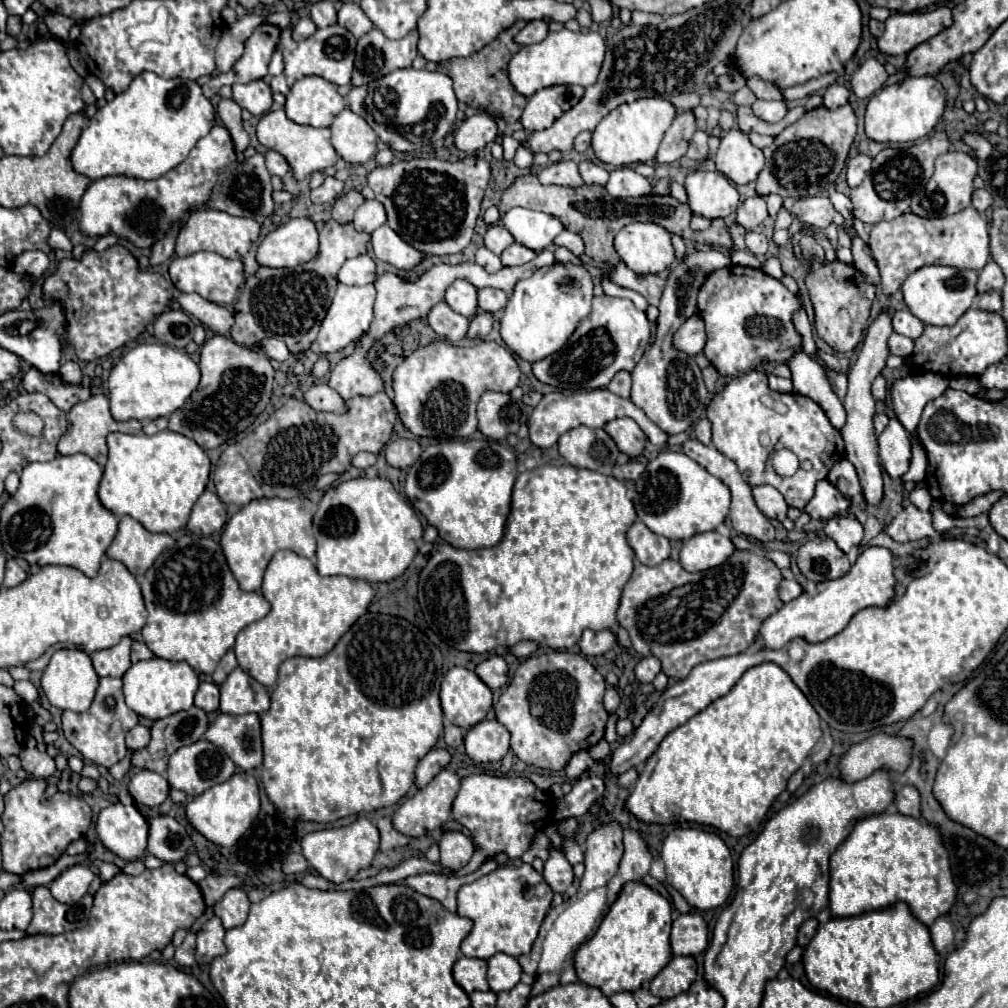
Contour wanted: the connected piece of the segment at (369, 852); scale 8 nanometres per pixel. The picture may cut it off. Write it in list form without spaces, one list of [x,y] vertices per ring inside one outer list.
[[[360,817],[346,827],[308,833],[302,837],[300,847],[302,847],[302,855],[306,857],[310,867],[316,869],[318,875],[322,875],[332,883],[344,883],[352,879],[360,869],[366,869],[372,865],[372,859],[378,851],[378,841],[380,841],[378,829],[366,817]]]

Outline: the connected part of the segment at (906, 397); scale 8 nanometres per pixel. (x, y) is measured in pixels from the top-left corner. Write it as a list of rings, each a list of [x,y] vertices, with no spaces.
[[[912,373],[904,379],[898,379],[892,385],[890,395],[894,403],[894,413],[916,443],[920,443],[916,427],[924,405],[940,397],[946,389],[948,389],[948,379],[936,373]]]

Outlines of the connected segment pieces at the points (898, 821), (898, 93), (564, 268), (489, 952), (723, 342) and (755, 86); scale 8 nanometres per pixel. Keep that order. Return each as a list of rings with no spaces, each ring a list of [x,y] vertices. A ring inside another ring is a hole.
[[[880,813],[866,817],[840,843],[830,859],[830,913],[834,917],[852,917],[896,901],[908,903],[912,915],[930,927],[938,915],[946,913],[956,899],[948,851],[934,825],[920,823],[902,813]]]
[[[906,77],[902,83],[886,85],[874,93],[866,107],[866,135],[878,143],[908,143],[928,135],[942,119],[946,91],[936,77]]]
[[[554,263],[552,267],[538,269],[528,279],[520,279],[500,317],[500,335],[504,343],[530,363],[556,353],[574,333],[578,323],[590,313],[592,289],[594,283],[588,269],[574,263]]]
[[[502,865],[488,875],[460,887],[458,891],[458,915],[474,921],[472,931],[462,941],[462,955],[490,959],[496,953],[512,957],[530,953],[534,939],[538,937],[540,923],[552,903],[552,889],[544,877],[530,865],[520,867]]]
[[[730,265],[714,271],[698,293],[698,315],[706,325],[704,355],[722,377],[752,371],[766,363],[784,363],[802,349],[800,335],[792,325],[798,299],[778,279],[750,269]]]
[[[752,77],[750,83],[748,83],[748,87],[754,91],[754,95],[756,95],[758,99],[766,99],[766,101],[770,101],[770,99],[782,101],[782,99],[784,99],[782,93],[780,93],[780,89],[776,89],[772,83],[766,83],[766,81],[758,79],[758,77]]]

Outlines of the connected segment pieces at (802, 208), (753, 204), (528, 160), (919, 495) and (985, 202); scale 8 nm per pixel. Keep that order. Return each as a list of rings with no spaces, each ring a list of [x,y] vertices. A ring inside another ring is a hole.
[[[826,195],[804,197],[804,199],[794,201],[794,205],[792,205],[792,215],[804,227],[812,227],[812,229],[826,229],[832,223],[834,213],[836,211]]]
[[[760,195],[746,199],[736,211],[736,223],[742,225],[746,231],[752,231],[754,227],[758,227],[766,217],[768,217],[766,199]]]
[[[518,147],[516,155],[514,155],[514,165],[520,169],[530,169],[532,167],[532,153],[526,151],[524,147]]]
[[[918,485],[918,487],[910,493],[910,501],[912,501],[920,511],[930,511],[930,507],[932,507],[932,497],[930,497],[930,493],[926,491],[924,485]]]
[[[976,189],[976,191],[972,193],[972,205],[974,205],[980,213],[984,213],[984,211],[992,205],[992,195],[990,195],[986,189]]]

